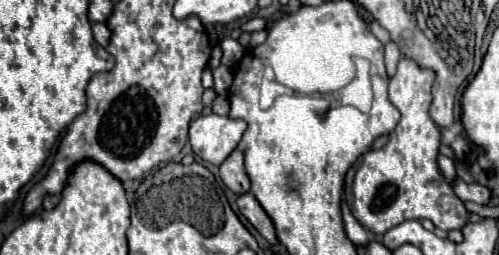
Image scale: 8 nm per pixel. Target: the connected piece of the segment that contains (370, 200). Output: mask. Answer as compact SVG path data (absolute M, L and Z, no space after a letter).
M409 57L399 61L397 73L389 83L389 101L401 111L401 119L381 149L361 157L351 185L345 185L347 205L357 221L375 235L383 235L407 219L431 219L443 231L461 229L467 223L469 213L463 201L455 195L437 165L441 133L429 117L433 81L433 69L423 69Z

